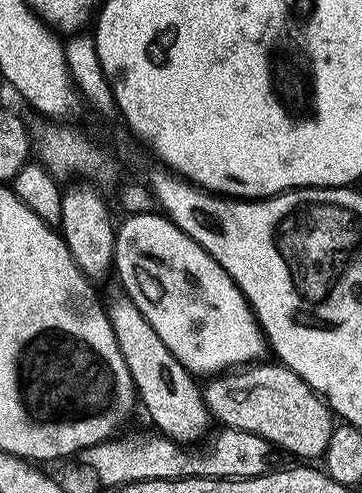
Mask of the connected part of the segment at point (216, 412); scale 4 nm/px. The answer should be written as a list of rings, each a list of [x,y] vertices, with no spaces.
[[[266,361],[247,364],[230,373],[223,372],[211,377],[207,381],[210,383],[205,383],[206,407],[210,409],[213,421],[215,423],[222,422],[220,424],[223,427],[259,434],[259,436],[270,441],[279,451],[287,450],[288,453],[295,454],[298,457],[295,459],[321,459],[326,452],[327,444],[329,444],[330,434],[336,427],[330,407],[296,372],[292,372],[288,367],[279,364],[277,361]]]

